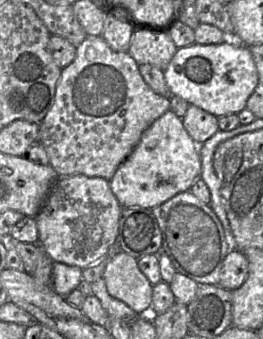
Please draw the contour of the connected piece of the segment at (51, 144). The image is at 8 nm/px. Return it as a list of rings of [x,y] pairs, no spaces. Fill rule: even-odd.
[[[88,36],[77,46],[75,59],[61,71],[55,100],[39,124],[39,142],[58,176],[85,175],[110,180],[131,154],[144,131],[170,110],[170,98],[154,92],[144,81],[129,52],[117,52],[100,36]]]

